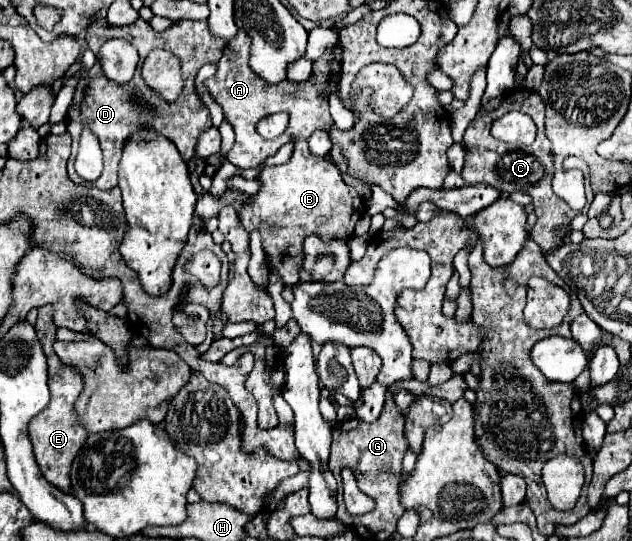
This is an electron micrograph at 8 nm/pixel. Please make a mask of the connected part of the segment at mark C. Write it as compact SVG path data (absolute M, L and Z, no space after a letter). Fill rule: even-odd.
M511 90L509 94L505 94L503 102L489 112L479 112L471 124L467 126L463 144L471 150L471 154L465 158L465 166L463 166L463 178L467 184L489 184L493 188L497 188L499 192L515 192L521 190L525 194L529 194L533 198L535 204L535 214L537 214L537 222L531 230L531 238L541 246L541 250L547 254L559 246L563 246L569 240L571 230L563 230L563 226L569 226L571 220L583 212L579 210L571 210L557 194L553 194L551 190L551 180L553 180L553 152L551 152L551 142L545 134L545 126L543 126L543 118L545 118L545 104L541 100L541 96L533 90ZM511 110L521 110L527 112L535 124L537 124L537 138L533 142L533 146L527 148L515 148L509 146L497 138L491 136L491 114L493 112L511 112Z

